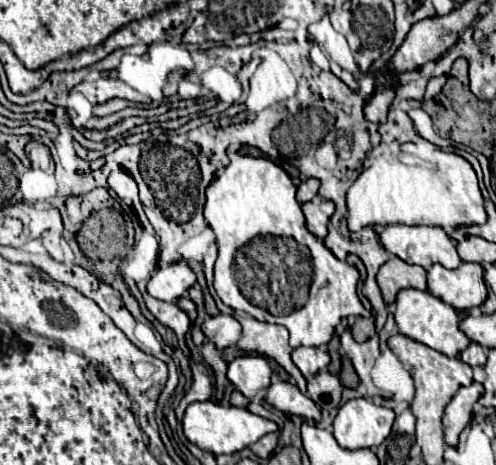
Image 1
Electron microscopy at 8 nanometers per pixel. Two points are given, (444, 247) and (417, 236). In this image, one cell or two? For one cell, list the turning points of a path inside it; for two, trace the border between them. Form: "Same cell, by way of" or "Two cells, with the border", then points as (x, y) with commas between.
Same cell, by way of (431, 240)

